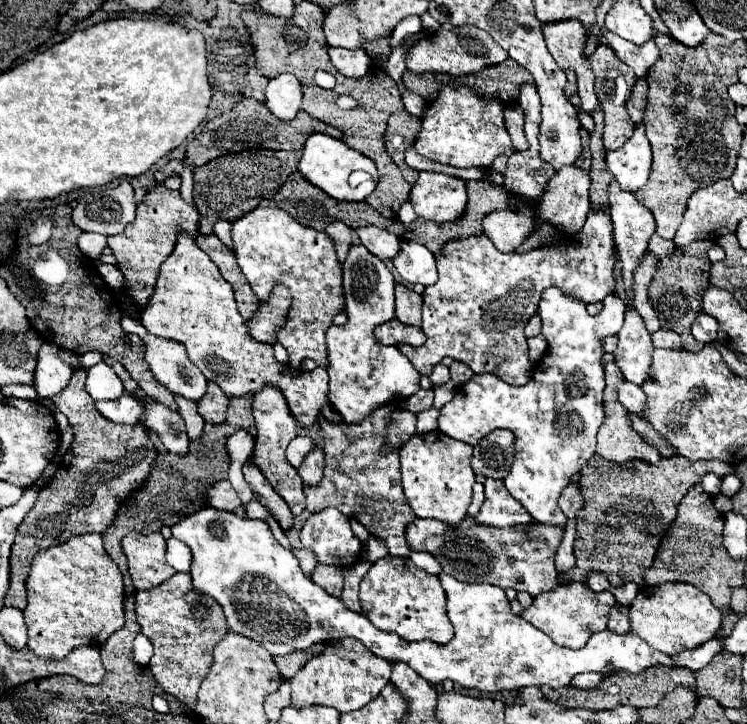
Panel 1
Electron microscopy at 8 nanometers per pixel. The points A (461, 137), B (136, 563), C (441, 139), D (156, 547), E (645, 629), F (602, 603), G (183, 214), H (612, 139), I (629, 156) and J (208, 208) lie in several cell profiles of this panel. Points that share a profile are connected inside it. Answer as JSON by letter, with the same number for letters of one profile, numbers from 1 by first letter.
{"A":1,"B":2,"C":1,"D":2,"E":3,"F":4,"G":5,"H":6,"I":7,"J":8}

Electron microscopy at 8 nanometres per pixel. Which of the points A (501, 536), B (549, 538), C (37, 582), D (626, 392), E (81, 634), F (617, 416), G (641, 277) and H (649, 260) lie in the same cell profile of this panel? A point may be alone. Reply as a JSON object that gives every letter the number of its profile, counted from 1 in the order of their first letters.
{"A":1,"B":1,"C":2,"D":3,"E":2,"F":4,"G":5,"H":5}

